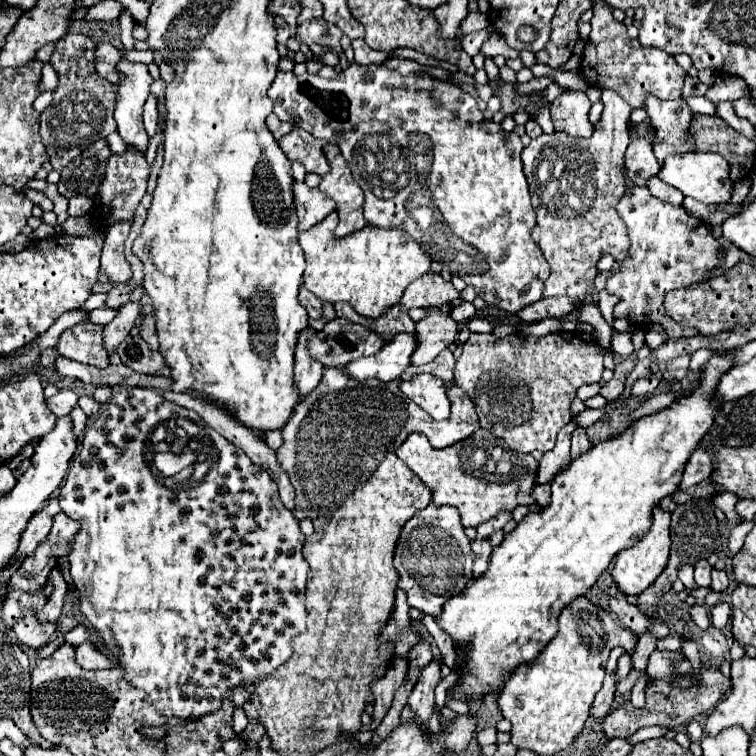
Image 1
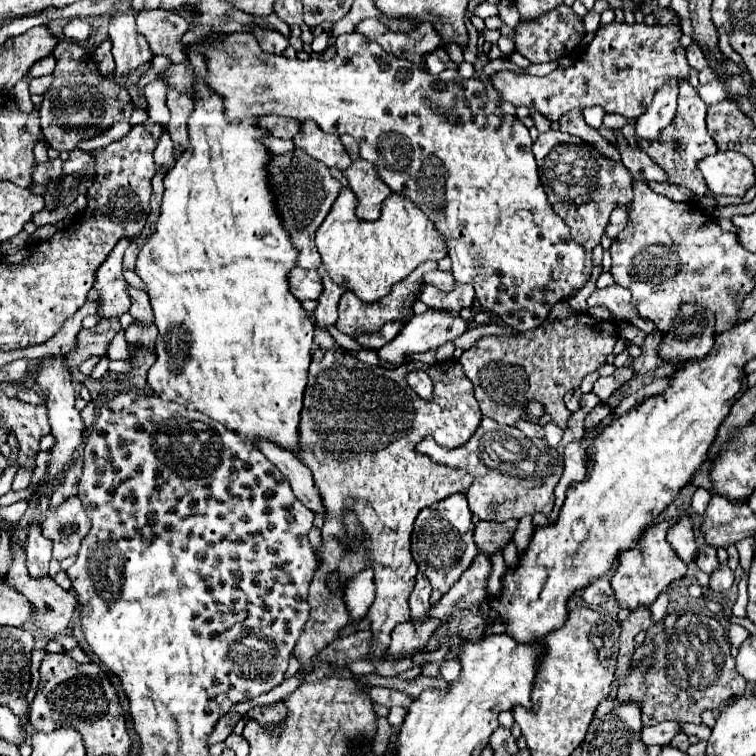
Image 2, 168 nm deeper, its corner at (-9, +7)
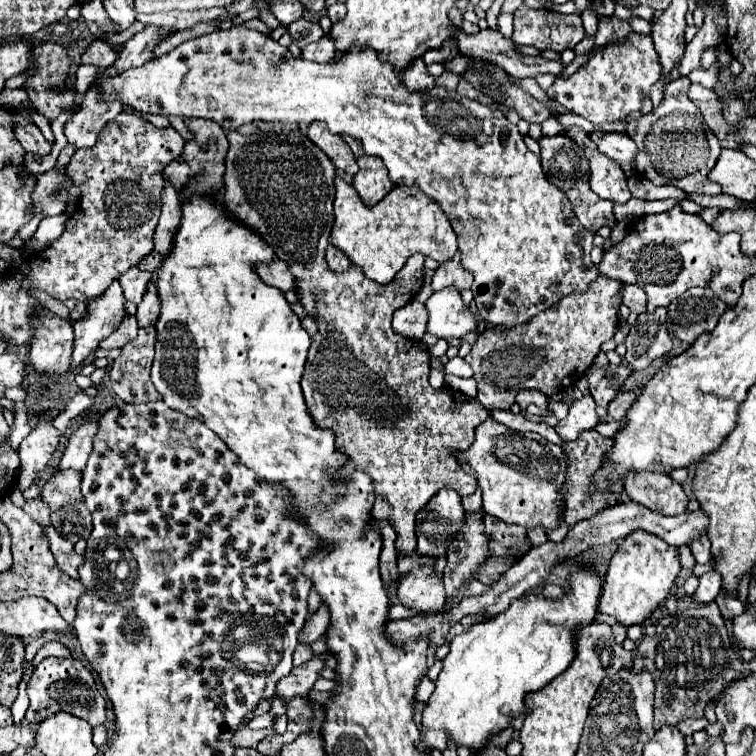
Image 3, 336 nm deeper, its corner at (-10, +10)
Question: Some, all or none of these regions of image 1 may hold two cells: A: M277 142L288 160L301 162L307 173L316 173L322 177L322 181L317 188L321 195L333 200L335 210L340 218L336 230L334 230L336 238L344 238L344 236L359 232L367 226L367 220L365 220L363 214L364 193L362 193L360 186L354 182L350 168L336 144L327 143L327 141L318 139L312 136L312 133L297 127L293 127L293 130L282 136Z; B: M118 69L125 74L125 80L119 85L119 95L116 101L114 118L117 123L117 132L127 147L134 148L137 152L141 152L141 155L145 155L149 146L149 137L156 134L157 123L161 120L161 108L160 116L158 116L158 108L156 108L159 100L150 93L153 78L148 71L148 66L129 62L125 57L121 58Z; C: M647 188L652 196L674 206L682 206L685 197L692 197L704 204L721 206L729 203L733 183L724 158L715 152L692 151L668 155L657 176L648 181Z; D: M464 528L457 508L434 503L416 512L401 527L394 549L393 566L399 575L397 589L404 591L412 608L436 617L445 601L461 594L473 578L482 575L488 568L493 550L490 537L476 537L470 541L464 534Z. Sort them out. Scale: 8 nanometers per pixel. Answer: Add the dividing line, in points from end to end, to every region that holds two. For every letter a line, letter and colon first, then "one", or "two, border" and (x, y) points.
A: two, border (327, 143), (323, 147), (323, 153), (328, 170), (323, 177)
B: two, border (149, 92), (142, 106), (142, 122), (149, 136)
C: two, border (656, 176), (671, 186), (676, 187), (685, 196)
D: two, border (471, 541), (470, 546), (475, 556), (472, 567), (472, 575), (474, 577)

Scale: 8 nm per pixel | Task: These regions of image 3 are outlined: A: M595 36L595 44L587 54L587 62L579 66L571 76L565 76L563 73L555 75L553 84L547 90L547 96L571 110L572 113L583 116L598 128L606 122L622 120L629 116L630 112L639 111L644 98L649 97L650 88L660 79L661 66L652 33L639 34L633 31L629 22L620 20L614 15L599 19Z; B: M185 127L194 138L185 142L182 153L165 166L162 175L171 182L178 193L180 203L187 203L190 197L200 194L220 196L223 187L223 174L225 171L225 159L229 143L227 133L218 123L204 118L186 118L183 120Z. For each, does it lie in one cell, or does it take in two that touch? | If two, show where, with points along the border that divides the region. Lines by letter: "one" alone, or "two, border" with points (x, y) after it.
A: two, border (632, 31), (623, 37), (617, 37), (603, 45), (594, 47)
B: one

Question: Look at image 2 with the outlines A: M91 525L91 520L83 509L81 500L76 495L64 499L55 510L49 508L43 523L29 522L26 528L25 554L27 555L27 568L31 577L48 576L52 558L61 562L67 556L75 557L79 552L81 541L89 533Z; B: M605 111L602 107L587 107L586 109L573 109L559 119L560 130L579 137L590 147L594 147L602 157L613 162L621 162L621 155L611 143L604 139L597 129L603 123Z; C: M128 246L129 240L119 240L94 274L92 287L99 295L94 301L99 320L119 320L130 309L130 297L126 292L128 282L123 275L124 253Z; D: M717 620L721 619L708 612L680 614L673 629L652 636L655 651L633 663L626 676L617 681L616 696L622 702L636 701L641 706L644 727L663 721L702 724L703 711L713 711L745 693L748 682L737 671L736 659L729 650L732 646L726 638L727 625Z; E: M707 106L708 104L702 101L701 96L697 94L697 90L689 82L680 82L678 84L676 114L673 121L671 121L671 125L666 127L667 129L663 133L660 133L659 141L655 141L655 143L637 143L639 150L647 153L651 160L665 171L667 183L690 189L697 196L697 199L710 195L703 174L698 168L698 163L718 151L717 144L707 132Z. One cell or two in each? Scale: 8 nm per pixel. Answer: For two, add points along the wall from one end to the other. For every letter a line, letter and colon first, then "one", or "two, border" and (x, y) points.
A: two, border (40, 524), (42, 532), (52, 541), (52, 557)
B: two, border (582, 109), (582, 118), (596, 129)
C: one
D: one
E: one

